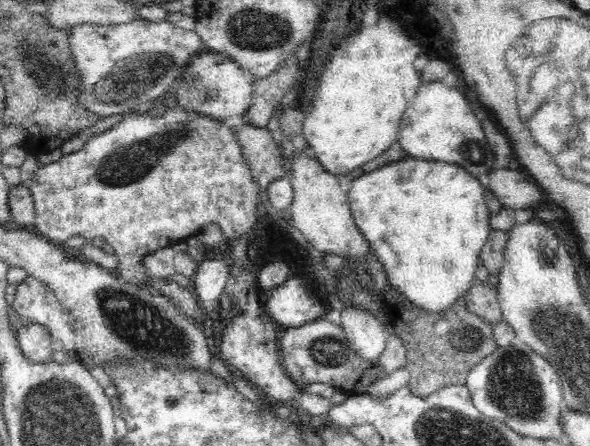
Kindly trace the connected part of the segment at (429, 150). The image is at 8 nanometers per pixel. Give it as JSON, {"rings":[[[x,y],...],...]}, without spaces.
{"rings":[[[422,82],[405,110],[397,140],[408,155],[420,160],[456,163],[477,177],[498,168],[480,118],[474,114],[462,87],[456,83]]]}

